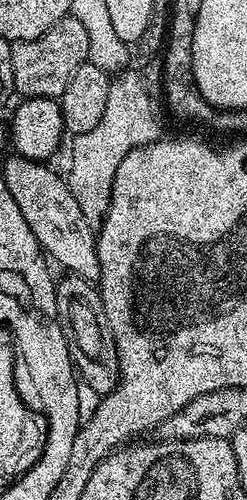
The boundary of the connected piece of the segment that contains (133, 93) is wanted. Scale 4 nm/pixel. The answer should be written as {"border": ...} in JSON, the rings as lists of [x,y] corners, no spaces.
{"border":[[[132,71],[119,73],[109,83],[106,112],[102,114],[98,127],[71,139],[70,166],[66,181],[82,209],[82,216],[93,228],[99,227],[104,221],[112,198],[113,177],[117,174],[119,164],[122,164],[130,151],[140,146],[149,146],[162,136],[160,116],[150,92],[141,76]]]}

